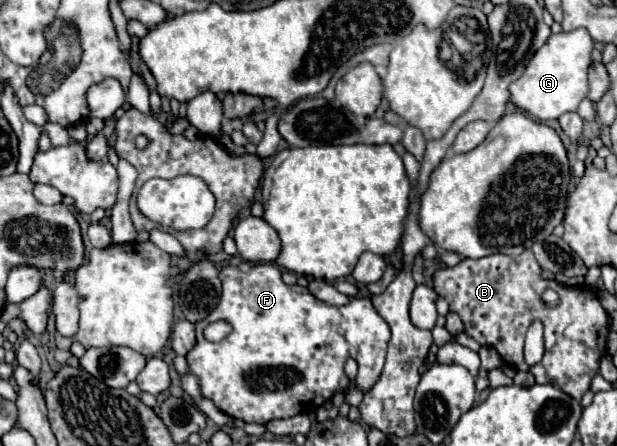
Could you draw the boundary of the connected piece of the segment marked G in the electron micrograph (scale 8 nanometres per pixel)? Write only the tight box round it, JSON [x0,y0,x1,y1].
[508,28,594,122]

